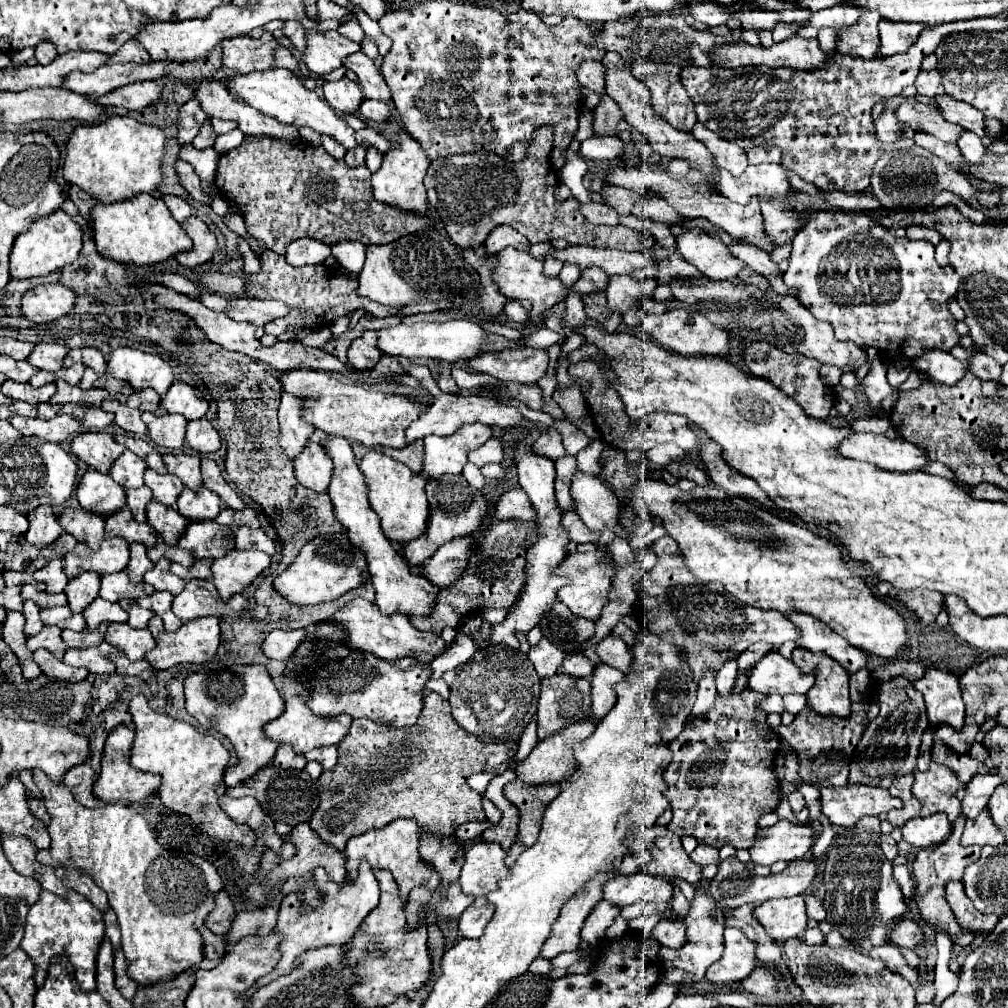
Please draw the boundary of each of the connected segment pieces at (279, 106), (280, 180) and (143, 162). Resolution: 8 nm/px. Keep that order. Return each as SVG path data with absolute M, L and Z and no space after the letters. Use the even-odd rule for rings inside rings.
M271 68L271 70L265 70L265 72L251 72L251 74L245 74L245 76L237 74L233 78L227 78L227 86L229 86L229 90L233 94L237 94L249 106L253 106L255 110L259 110L259 112L263 112L267 116L273 116L273 118L277 118L277 120L281 120L285 124L293 124L297 128L309 126L319 134L333 136L347 150L359 146L355 142L355 132L337 118L335 110L329 104L325 104L325 100L321 100L317 96L317 92L307 90L291 70Z
M245 136L241 146L221 154L215 186L221 194L225 194L229 202L239 206L245 218L247 234L277 254L285 254L285 246L297 238L315 238L329 246L341 240L357 240L369 246L389 244L401 236L423 232L429 226L435 226L435 222L427 214L419 216L415 212L405 212L397 206L375 202L369 180L371 172L365 164L357 168L345 168L345 162L329 156L323 146L313 146L303 140L299 140L297 144L269 136Z
M109 116L99 124L77 126L65 146L63 176L103 204L129 200L139 192L153 192L161 184L165 134L159 126L141 124L129 116Z

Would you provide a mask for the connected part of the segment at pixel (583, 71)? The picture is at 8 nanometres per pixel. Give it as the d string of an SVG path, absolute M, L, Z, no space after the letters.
M583 62L577 70L579 84L597 92L599 96L605 94L605 68L601 62Z

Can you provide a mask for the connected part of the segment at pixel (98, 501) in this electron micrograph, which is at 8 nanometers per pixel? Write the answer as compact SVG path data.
M87 470L77 486L81 508L99 516L111 516L125 506L125 490L109 474Z

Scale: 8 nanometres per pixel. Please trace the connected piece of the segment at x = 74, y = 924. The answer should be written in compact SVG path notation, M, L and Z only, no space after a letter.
M43 890L41 898L29 908L21 948L29 954L29 958L35 964L37 986L43 986L47 978L49 962L55 956L65 956L71 960L77 972L79 986L85 992L93 992L95 990L95 962L97 962L97 952L99 952L103 938L105 938L103 914L89 900L83 900L83 896L75 892L69 892L69 898L59 898Z

